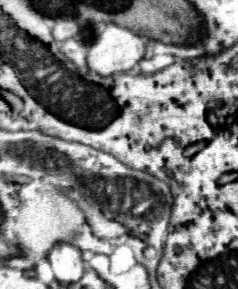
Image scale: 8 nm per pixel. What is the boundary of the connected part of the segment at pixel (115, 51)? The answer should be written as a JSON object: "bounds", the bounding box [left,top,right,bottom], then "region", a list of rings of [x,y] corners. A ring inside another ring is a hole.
{"bounds":[87,24,145,76],"region":[[[107,24],[99,38],[89,46],[87,64],[91,72],[111,76],[131,72],[145,54],[145,42],[129,28]]]}

